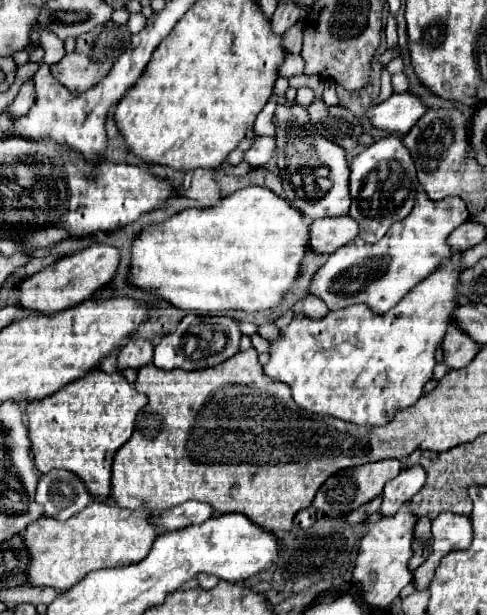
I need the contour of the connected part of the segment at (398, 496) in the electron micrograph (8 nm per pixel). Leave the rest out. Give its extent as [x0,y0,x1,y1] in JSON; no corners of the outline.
[380,466,426,516]

